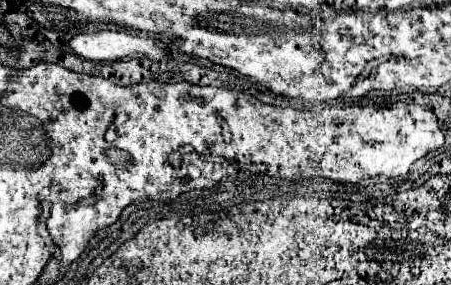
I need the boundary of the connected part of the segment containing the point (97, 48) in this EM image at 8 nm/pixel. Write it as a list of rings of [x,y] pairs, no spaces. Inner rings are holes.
[[[102,30],[102,32],[79,33],[69,44],[76,54],[92,62],[122,60],[134,52],[142,52],[154,60],[166,56],[166,50],[158,46],[152,38],[132,36],[126,32]]]

